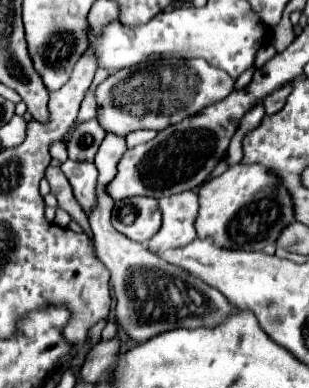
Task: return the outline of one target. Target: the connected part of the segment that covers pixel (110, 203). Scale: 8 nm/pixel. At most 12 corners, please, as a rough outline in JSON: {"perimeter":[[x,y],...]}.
{"perimeter":[[106,133],[96,207],[96,257],[116,295],[114,321],[142,343],[214,327],[234,313],[202,279],[110,225],[106,187],[126,139]]}

